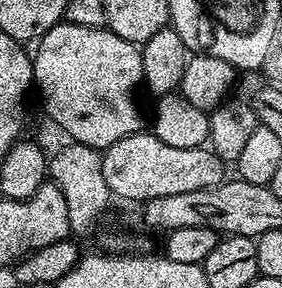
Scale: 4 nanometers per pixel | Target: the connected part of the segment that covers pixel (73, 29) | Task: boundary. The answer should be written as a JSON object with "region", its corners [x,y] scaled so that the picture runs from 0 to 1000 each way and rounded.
{"region":[[[209,80],[135,132],[128,167],[113,184],[128,323],[135,309],[167,399],[248,472],[252,493],[372,524],[397,497],[507,458],[504,378],[489,368],[489,295],[496,309],[507,292],[504,177],[479,146],[426,135],[426,122],[394,115],[387,97],[316,101]]]}

